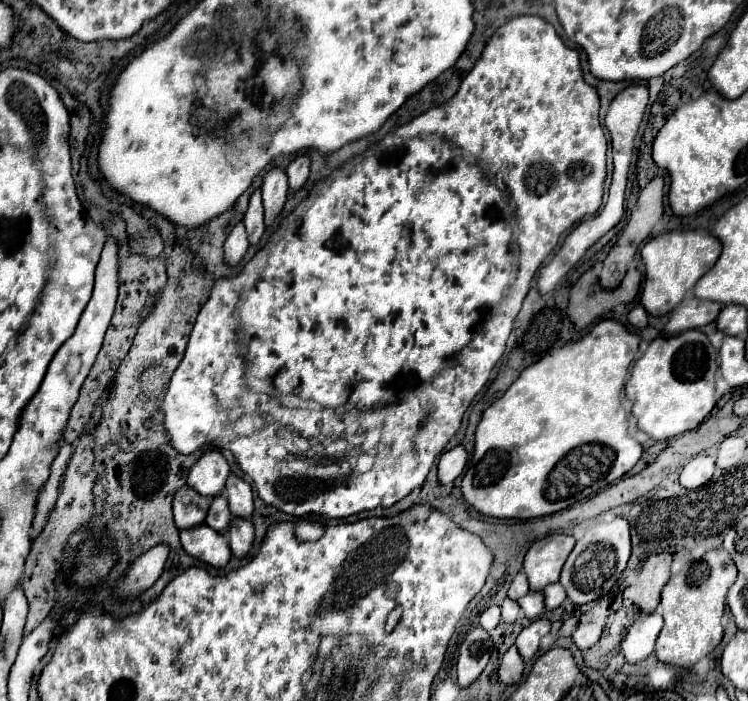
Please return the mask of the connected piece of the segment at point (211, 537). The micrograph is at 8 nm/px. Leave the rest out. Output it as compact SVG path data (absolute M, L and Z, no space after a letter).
M205 523L199 527L191 527L187 531L179 531L179 533L181 533L179 535L181 545L189 555L217 569L227 565L231 551L229 551L229 543L223 533L207 527Z

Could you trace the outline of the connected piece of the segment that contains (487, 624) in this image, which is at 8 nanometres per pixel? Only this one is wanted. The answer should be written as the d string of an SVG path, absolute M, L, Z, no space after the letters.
M493 605L493 607L489 607L489 609L485 609L481 613L481 625L483 625L485 631L495 629L499 621L501 621L501 609L497 605Z

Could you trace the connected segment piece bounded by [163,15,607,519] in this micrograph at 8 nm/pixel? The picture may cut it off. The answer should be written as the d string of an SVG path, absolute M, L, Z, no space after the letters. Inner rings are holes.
M531 15L513 17L489 39L481 59L467 73L451 101L432 107L409 123L394 128L381 143L369 147L365 153L353 157L329 177L316 183L309 195L287 216L287 231L273 239L269 255L265 248L260 249L237 277L217 281L211 291L211 299L199 311L185 357L175 369L165 395L163 413L171 445L183 455L213 447L213 444L219 449L229 449L235 455L239 467L255 481L259 497L267 505L273 505L279 511L295 517L313 513L335 519L357 515L379 505L391 507L399 499L407 497L417 485L421 485L429 475L437 455L441 455L447 441L457 433L463 413L487 383L495 363L501 359L514 319L529 292L535 271L555 249L559 237L585 215L593 215L601 205L607 177L607 139L599 123L599 95L591 85L585 83L579 67L579 53L563 45L551 23ZM353 233L357 233L357 255L351 255L349 251L349 239L353 239ZM235 341L242 350L242 357ZM297 413L301 415L301 423L293 425Z

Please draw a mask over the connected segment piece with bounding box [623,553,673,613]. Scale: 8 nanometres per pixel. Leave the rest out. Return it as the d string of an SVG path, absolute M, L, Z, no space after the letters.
M655 553L651 555L639 573L639 581L623 591L623 599L637 605L643 613L653 613L659 605L659 593L671 577L671 555Z

